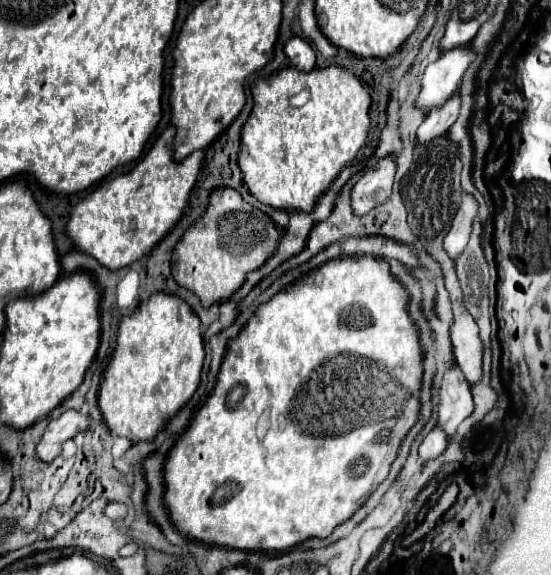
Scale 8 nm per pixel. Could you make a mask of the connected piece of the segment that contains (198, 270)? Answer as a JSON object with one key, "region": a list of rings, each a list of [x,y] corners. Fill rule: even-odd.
{"region":[[[215,188],[203,216],[187,228],[173,248],[173,276],[179,286],[195,292],[203,306],[225,302],[239,290],[249,272],[261,268],[273,256],[277,242],[279,226],[267,214],[245,202],[233,188]]]}

